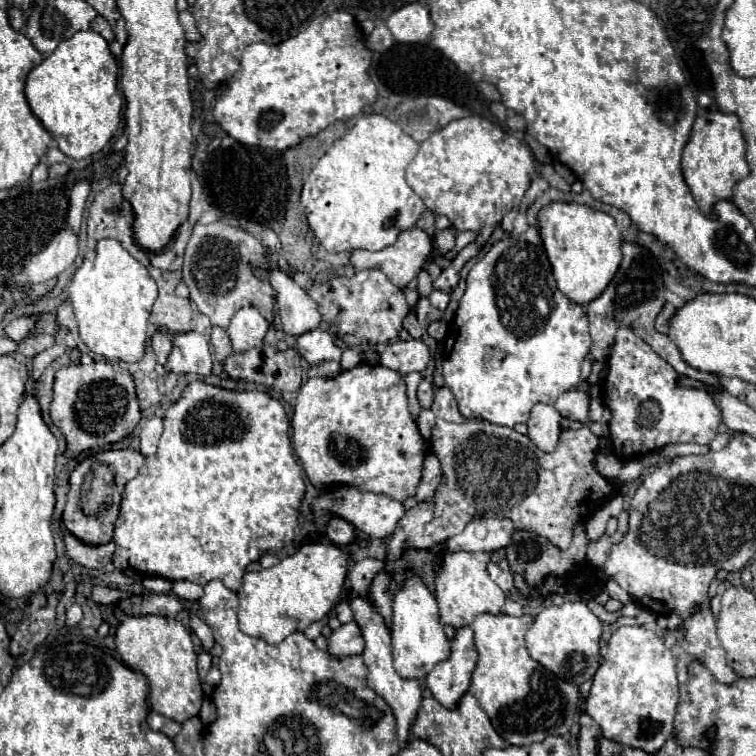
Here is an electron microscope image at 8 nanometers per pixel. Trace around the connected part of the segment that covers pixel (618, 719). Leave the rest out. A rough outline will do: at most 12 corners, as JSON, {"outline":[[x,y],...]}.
{"outline":[[641,625],[615,631],[587,715],[655,753],[673,733],[675,659]]}

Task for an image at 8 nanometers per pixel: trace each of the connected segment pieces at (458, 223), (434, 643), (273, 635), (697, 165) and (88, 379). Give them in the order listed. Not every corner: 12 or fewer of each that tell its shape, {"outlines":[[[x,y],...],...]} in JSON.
{"outlines":[[[479,115],[421,143],[407,183],[459,231],[531,185],[527,143]],[[419,575],[393,595],[393,665],[423,681],[449,657],[433,593]],[[333,545],[245,573],[239,627],[281,643],[337,603],[349,557]],[[699,115],[681,167],[711,215],[749,173],[739,117]],[[115,361],[55,373],[67,457],[131,435],[135,381]]]}

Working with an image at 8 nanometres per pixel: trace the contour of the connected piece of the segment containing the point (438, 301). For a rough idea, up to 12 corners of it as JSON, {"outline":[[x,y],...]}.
{"outline":[[443,291],[429,295],[431,305],[445,311],[451,295]]}

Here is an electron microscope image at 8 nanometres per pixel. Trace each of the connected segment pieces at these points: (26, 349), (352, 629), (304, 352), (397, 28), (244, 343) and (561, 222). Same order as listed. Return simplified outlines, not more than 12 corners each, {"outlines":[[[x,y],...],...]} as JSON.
{"outlines":[[[31,335],[19,353],[33,357],[53,345],[55,335]],[[355,621],[341,625],[327,639],[329,655],[345,659],[363,653]],[[323,329],[307,331],[297,341],[309,365],[341,359],[341,349]],[[409,3],[385,25],[397,43],[425,43],[433,31],[429,9]],[[255,307],[239,309],[227,335],[235,353],[263,345],[269,323]],[[579,203],[539,211],[559,291],[603,293],[622,261],[615,219]]]}

